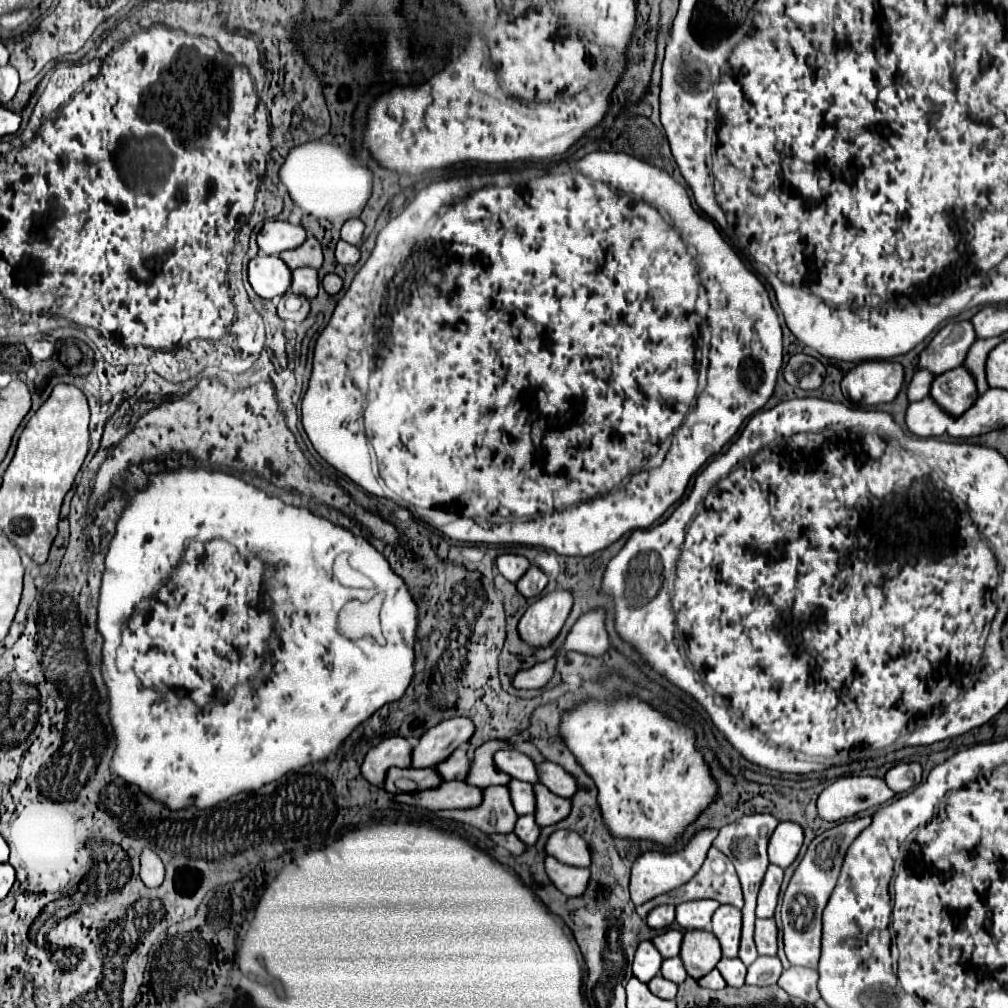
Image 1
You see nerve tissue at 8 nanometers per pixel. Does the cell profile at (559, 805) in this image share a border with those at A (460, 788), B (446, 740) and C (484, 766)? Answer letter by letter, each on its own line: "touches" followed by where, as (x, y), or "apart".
A: apart
B: apart
C: apart

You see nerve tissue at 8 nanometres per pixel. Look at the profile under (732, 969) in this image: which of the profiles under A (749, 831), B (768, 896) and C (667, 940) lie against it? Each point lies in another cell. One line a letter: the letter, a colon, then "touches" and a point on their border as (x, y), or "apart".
A: touches (742, 961)
B: apart
C: apart

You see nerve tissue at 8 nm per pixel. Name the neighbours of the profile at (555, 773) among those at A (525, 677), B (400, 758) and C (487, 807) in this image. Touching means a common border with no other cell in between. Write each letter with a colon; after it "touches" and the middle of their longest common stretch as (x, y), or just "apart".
A: apart
B: apart
C: apart

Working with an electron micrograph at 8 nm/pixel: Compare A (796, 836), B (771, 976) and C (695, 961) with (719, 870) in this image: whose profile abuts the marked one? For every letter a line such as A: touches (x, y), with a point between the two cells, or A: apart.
A: apart
B: apart
C: apart

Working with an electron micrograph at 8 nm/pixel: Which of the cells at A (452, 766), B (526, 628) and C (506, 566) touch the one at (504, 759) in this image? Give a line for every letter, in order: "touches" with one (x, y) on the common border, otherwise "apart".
A: apart
B: apart
C: apart

